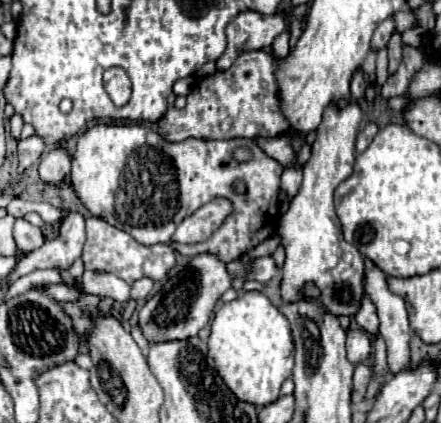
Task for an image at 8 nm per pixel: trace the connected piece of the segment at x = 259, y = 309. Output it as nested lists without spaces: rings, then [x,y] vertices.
[[[242,291],[234,301],[224,303],[210,325],[208,337],[208,355],[212,355],[216,363],[218,375],[224,379],[228,389],[246,403],[252,405],[268,405],[280,397],[280,385],[290,377],[294,365],[294,341],[290,333],[288,319],[270,303],[270,299],[260,291]]]

